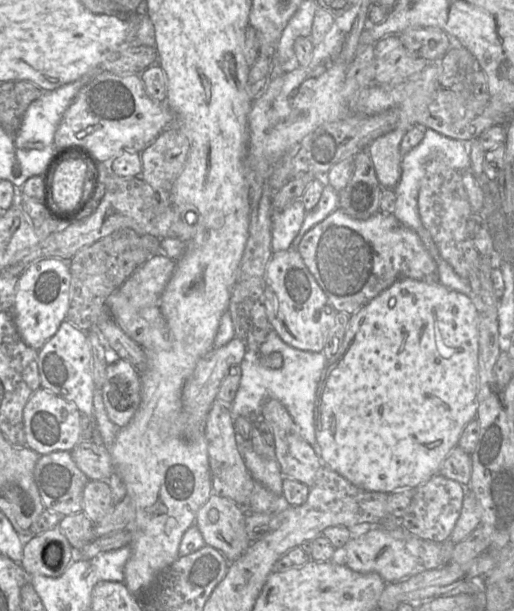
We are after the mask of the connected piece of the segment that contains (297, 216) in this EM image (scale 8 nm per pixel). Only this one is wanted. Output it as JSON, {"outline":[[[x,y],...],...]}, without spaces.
{"outline":[[[301,200],[294,201],[283,210],[273,211],[271,240],[273,253],[292,248],[306,213]]]}

